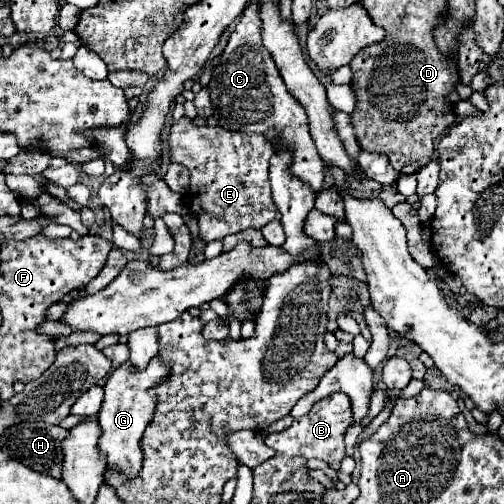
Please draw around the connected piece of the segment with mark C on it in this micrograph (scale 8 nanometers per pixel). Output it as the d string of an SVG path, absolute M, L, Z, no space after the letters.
M251 1L243 15L239 17L235 31L229 37L229 43L221 55L221 63L213 69L213 77L209 83L211 103L215 109L215 117L219 125L229 131L245 131L245 133L261 133L273 145L281 145L293 151L291 173L303 179L315 193L321 191L325 183L325 165L317 155L315 143L311 141L307 115L303 107L295 101L295 97L287 91L273 57L261 43L261 21L257 5Z

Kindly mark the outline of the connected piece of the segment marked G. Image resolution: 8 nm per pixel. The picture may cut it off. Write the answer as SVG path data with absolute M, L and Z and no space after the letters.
M157 355L151 359L147 369L139 373L133 369L133 365L129 365L129 361L119 365L105 383L105 401L97 415L103 429L103 435L99 439L99 449L105 451L109 467L119 469L123 475L133 477L141 469L143 453L139 449L139 441L147 423L153 419L153 413L155 413L155 405L157 405L155 387L165 383L169 375L171 375L169 365Z

